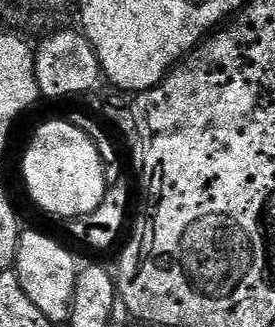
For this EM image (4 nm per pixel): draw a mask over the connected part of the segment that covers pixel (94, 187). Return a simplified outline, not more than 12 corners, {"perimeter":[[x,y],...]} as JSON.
{"perimeter":[[52,119],[24,151],[28,195],[63,221],[106,184],[94,141]]}

